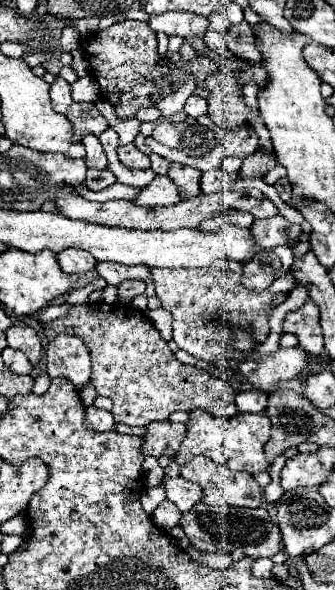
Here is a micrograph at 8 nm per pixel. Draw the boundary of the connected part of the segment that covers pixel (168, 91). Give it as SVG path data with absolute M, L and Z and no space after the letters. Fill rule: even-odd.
M121 21L115 23L95 35L89 35L83 45L89 63L91 63L91 73L101 85L101 97L105 97L119 119L133 119L135 111L139 107L153 105L155 101L173 95L179 91L179 87L185 85L185 77L191 75L197 83L195 95L207 99L209 89L207 89L207 77L211 73L221 71L217 61L211 61L205 55L197 55L189 63L181 63L181 55L167 55L167 61L157 53L157 37L151 27L147 27L145 21ZM165 75L171 75L173 81L165 83Z

